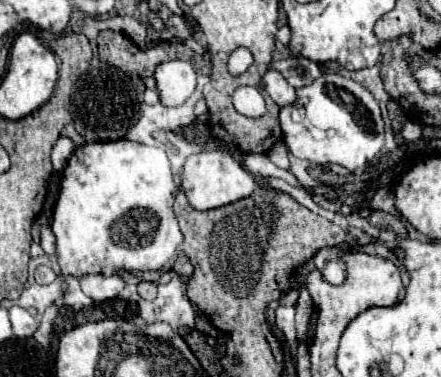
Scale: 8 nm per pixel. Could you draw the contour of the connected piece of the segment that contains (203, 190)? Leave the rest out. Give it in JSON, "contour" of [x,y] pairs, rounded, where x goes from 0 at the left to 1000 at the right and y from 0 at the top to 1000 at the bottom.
{"contour":[[[469,395],[447,411],[424,416],[424,427],[415,438],[415,459],[410,459],[410,496],[438,554],[469,560],[469,554],[506,549],[506,544],[519,544],[528,533],[542,533],[542,528],[569,517],[583,491],[578,491],[578,469],[515,401]]]}

